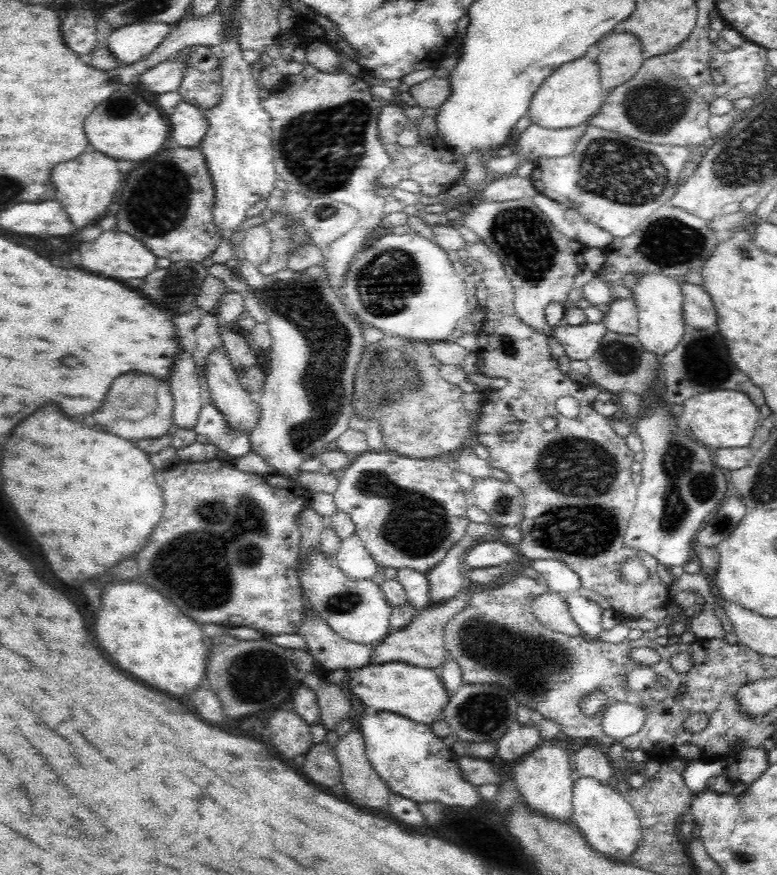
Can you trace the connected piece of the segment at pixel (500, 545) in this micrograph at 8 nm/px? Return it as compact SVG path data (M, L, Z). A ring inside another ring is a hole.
M484 541L464 555L465 568L505 566L514 558L515 547L500 541Z

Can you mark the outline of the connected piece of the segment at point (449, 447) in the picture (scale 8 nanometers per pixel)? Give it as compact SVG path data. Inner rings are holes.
M386 334L376 344L376 348L370 344L370 350L365 349L370 354L358 364L353 416L368 420L374 415L380 421L387 450L405 457L434 459L453 455L472 441L476 422L462 403L462 389L439 375L443 364L432 355L429 342L412 342Z

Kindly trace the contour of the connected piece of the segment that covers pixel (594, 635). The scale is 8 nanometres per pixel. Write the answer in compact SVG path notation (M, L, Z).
M567 594L566 602L572 619L582 631L581 638L600 640L605 632L602 628L603 609L594 600L588 600L579 594Z

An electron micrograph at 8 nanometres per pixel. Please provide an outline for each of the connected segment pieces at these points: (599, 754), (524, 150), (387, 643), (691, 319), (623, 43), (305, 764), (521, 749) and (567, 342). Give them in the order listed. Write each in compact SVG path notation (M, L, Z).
M592 746L579 749L572 758L576 776L594 777L600 783L609 783L612 778L612 762L609 755Z
M589 121L572 128L550 130L531 123L521 133L515 151L523 160L533 162L541 156L561 157L570 154L584 136L588 125Z
M505 573L503 576L498 576L498 578L490 582L487 586L470 586L466 584L463 590L450 598L448 601L444 601L440 604L435 604L428 606L426 609L419 611L419 614L402 629L392 631L384 638L383 641L373 643L374 654L372 655L371 663L383 663L390 661L404 661L408 664L418 665L423 667L430 667L432 669L438 670L441 664L446 660L446 643L445 639L445 629L449 624L451 619L454 619L459 612L462 612L466 606L470 603L471 597L474 592L479 590L484 590L486 588L498 587L507 580Z
M682 282L684 324L706 330L717 324L717 312L704 285Z
M610 31L598 42L600 53L596 59L605 93L634 78L645 61L642 42L634 34Z
M324 741L318 744L313 744L302 758L300 758L300 756L296 758L296 762L298 762L298 764L296 764L298 770L300 770L302 774L306 774L312 782L316 782L316 784L320 784L320 786L326 786L326 788L336 786L336 788L340 790L342 787L341 768L339 761L337 760L335 747L332 747L329 743Z
M514 719L507 728L507 731L497 740L496 756L503 762L519 760L527 752L534 750L540 745L542 735L536 725L524 725Z
M603 321L577 325L558 324L553 330L553 336L562 343L568 359L587 361L594 356L607 331Z

